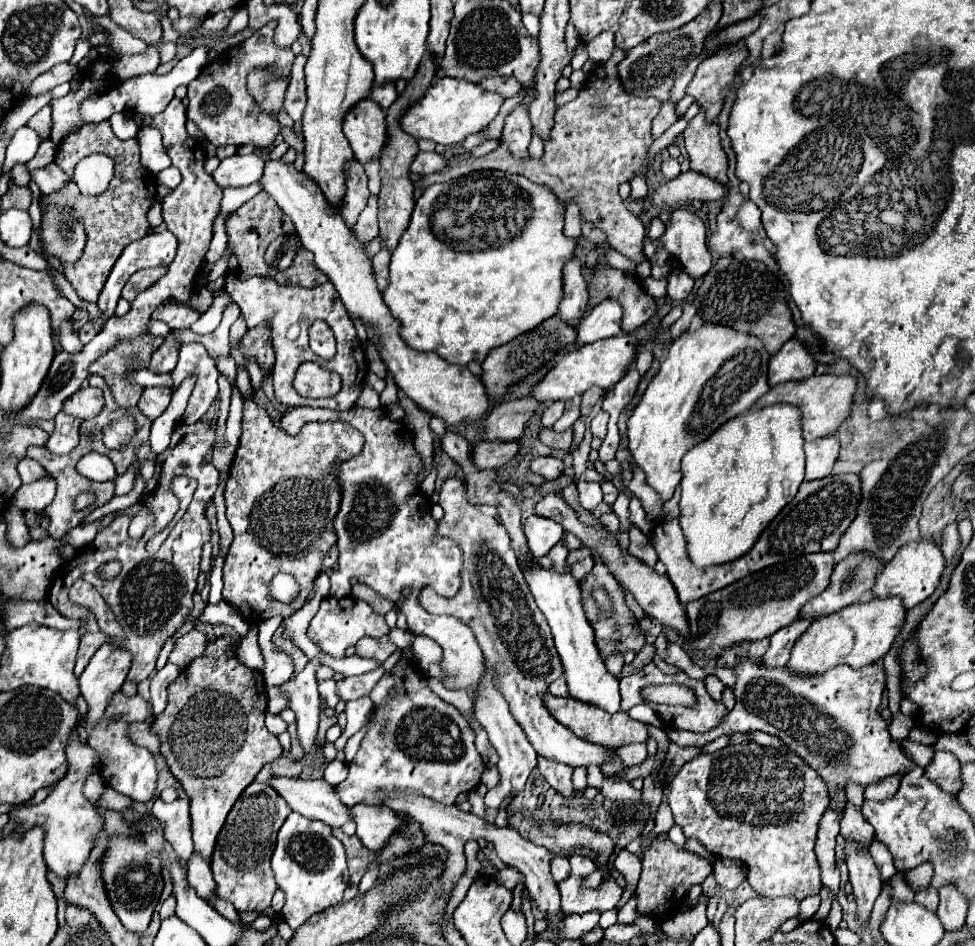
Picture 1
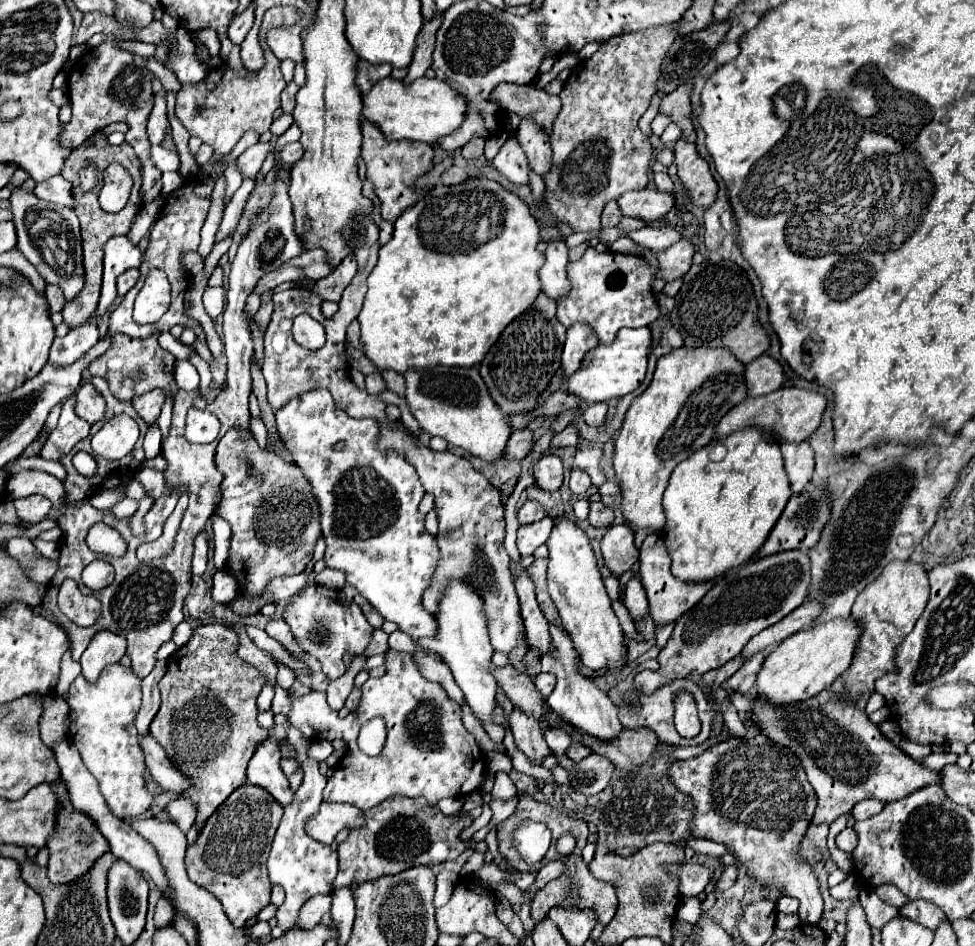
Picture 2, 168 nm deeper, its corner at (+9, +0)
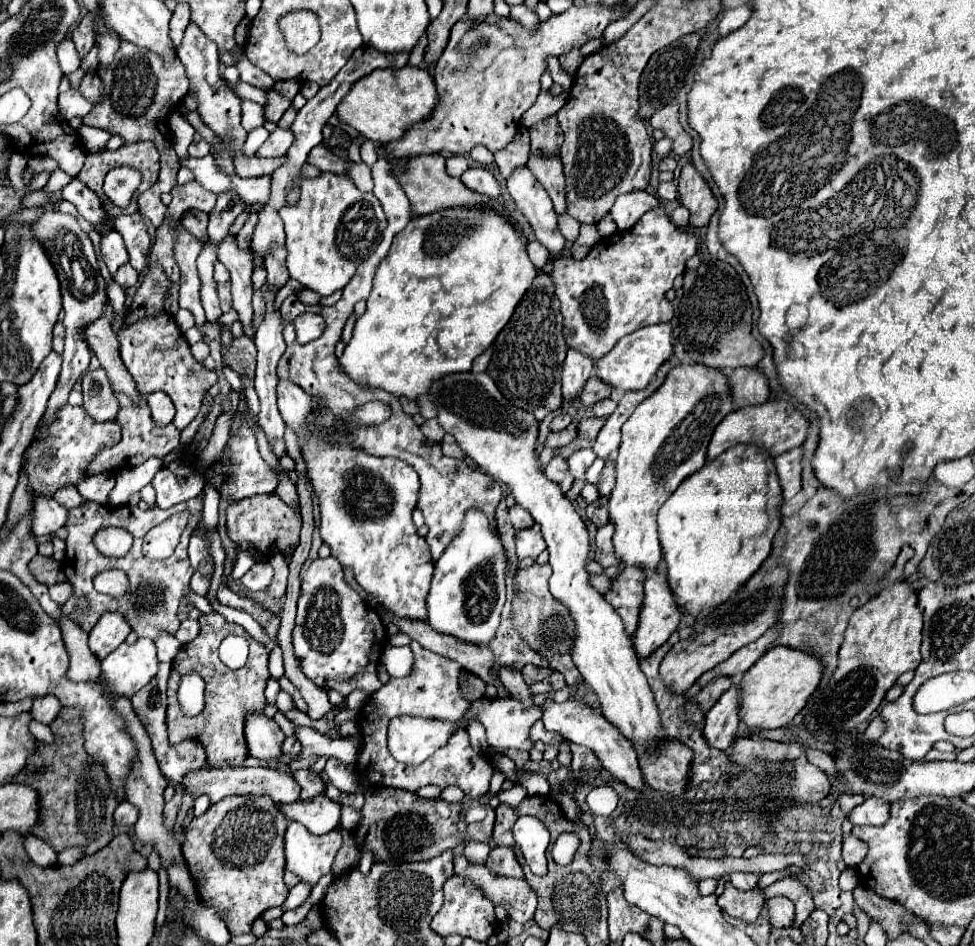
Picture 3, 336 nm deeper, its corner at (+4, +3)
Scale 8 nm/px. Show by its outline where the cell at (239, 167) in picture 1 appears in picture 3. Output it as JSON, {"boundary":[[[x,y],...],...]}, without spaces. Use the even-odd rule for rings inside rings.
{"boundary":[[[277,128],[261,144],[261,148],[255,152],[255,156],[257,158],[279,158],[279,156],[283,156],[287,152],[287,148],[291,146],[291,142],[293,142],[293,132]]]}

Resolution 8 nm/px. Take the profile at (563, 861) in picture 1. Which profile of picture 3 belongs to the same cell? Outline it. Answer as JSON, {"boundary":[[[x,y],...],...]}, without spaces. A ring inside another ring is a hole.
{"boundary":[[[493,848],[485,866],[495,876],[523,878],[523,870],[521,870],[519,862],[515,860],[515,854],[513,854],[511,848]]]}

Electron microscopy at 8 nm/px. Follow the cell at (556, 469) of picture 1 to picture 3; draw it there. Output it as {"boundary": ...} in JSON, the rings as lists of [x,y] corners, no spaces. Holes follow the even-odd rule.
{"boundary":[[[553,456],[551,458],[551,462],[545,468],[545,476],[549,480],[557,482],[563,492],[567,492],[573,484],[573,476],[569,474],[569,466],[567,466],[567,460],[563,456]]]}

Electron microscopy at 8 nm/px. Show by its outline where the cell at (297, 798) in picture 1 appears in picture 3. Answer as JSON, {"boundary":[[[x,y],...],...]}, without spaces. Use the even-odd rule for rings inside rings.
{"boundary":[[[249,714],[245,718],[245,740],[249,746],[249,756],[261,762],[277,762],[275,770],[289,774],[289,764],[283,762],[285,756],[281,750],[285,734],[273,718],[267,718],[265,714]]]}

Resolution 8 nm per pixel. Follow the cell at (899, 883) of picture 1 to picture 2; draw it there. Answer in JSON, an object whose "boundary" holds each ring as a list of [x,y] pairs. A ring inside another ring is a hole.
{"boundary":[[[864,889],[860,893],[860,903],[864,907],[866,921],[872,929],[882,929],[882,925],[886,925],[892,917],[896,917],[896,907],[878,899],[876,891],[872,891],[872,889]]]}

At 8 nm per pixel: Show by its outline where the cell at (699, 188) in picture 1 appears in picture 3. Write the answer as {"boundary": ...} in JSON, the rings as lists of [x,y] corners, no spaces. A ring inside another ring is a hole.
{"boundary":[[[637,190],[637,192],[629,192],[629,194],[623,194],[621,198],[617,198],[617,202],[611,208],[611,216],[619,230],[627,230],[627,228],[635,226],[635,222],[645,212],[649,212],[651,208],[657,208],[657,206],[659,206],[657,196],[653,196],[645,190],[641,190],[641,192]]]}

